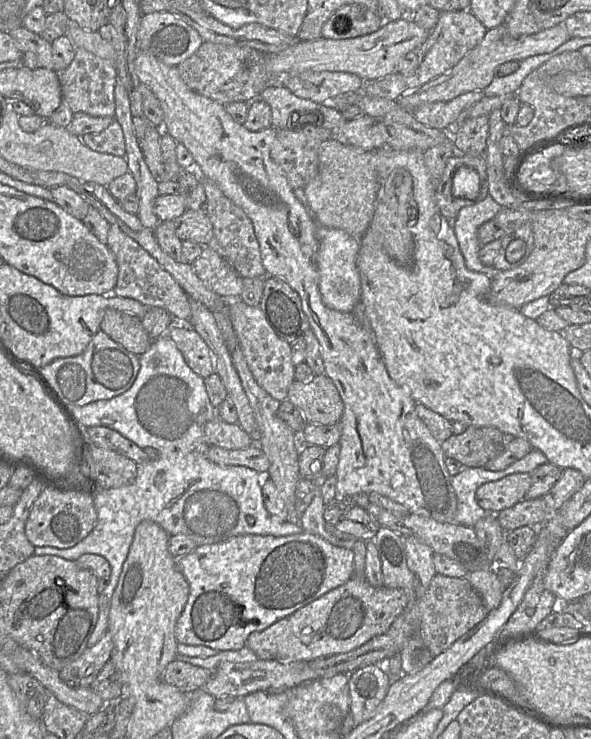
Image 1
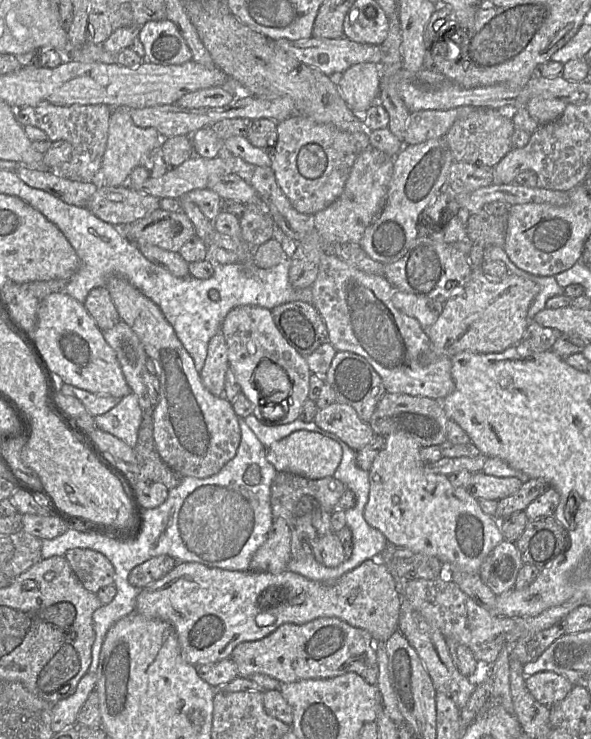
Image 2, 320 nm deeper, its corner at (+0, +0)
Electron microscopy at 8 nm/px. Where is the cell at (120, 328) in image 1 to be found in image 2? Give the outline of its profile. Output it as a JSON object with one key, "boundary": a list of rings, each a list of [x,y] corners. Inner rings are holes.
{"boundary":[[[106,286],[93,288],[83,304],[101,331],[113,328],[120,321]]]}

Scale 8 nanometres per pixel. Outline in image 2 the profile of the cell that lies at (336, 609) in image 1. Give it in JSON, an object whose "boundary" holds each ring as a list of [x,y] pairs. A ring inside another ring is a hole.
{"boundary":[[[320,617],[303,624],[284,623],[262,639],[239,643],[229,658],[236,664],[239,676],[245,678],[262,673],[281,683],[291,683],[307,679],[332,678],[355,672],[375,686],[378,679],[377,657],[371,634],[336,617]]]}

